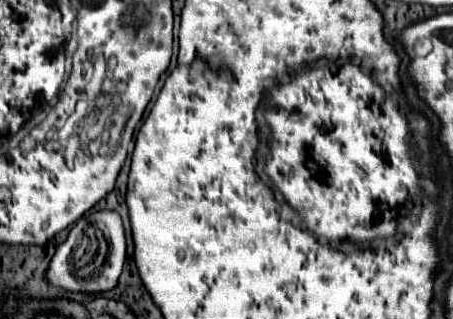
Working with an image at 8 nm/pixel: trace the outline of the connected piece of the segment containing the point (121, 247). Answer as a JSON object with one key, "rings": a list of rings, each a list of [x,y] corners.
{"rings":[[[97,211],[93,215],[81,217],[69,231],[65,243],[57,247],[57,253],[49,265],[47,277],[53,285],[71,291],[109,291],[117,285],[127,259],[127,237],[121,215],[117,211]]]}

